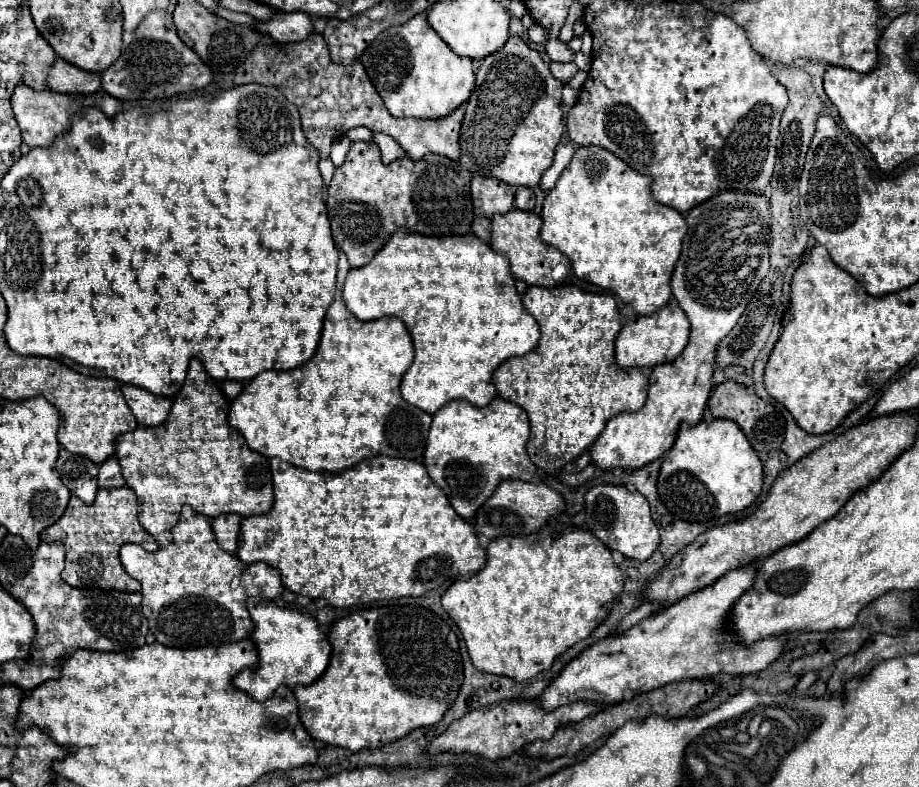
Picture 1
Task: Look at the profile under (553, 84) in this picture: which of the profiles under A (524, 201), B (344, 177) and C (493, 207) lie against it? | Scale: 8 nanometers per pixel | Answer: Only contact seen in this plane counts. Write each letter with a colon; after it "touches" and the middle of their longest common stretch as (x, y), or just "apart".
A: touches (524, 186)
B: touches (465, 168)
C: touches (495, 178)

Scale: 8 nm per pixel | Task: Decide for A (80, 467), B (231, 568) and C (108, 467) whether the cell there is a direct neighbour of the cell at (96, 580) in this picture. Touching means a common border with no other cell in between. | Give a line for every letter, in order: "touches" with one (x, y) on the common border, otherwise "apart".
A: touches (83, 501)
B: touches (123, 565)
C: touches (111, 487)

